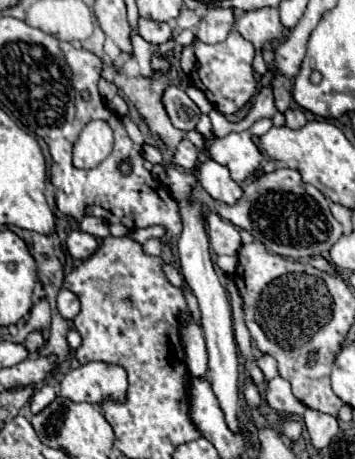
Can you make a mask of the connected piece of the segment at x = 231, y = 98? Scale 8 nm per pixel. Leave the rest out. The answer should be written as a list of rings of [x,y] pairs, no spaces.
[[[233,29],[223,43],[205,45],[195,39],[193,47],[195,47],[197,67],[189,75],[191,85],[201,89],[205,93],[205,97],[213,103],[215,109],[219,109],[225,115],[231,115],[237,109],[241,109],[245,103],[251,101],[251,97],[257,91],[257,81],[253,77],[253,67],[251,67],[251,61],[255,57],[255,47],[251,45],[251,41],[243,39]]]

